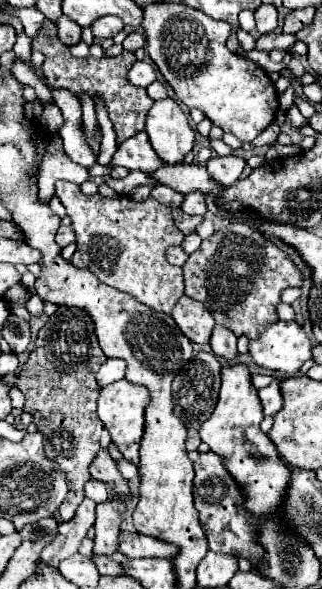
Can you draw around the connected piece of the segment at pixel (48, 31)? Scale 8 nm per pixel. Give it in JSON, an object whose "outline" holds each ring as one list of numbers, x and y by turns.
{"outline":[[45,20,41,24,39,34,33,38,31,48,45,54,45,64,41,66,41,74,43,74,49,88,69,90,79,100,81,100,83,94,87,94,91,100,95,100,95,98,103,100,103,104,107,108,107,114,113,122,115,134,117,134,117,144,121,144,127,138,131,138,133,134,145,130,145,118,147,118,149,108,153,106,153,100,147,96,145,88,137,88,127,80,127,72,135,64,135,54,133,52,123,52,121,56,115,56,115,58,95,60,93,56,87,56,87,58,79,60,71,54,69,46,59,42,55,24,45,22]]}

